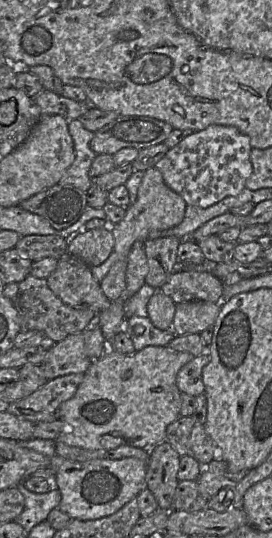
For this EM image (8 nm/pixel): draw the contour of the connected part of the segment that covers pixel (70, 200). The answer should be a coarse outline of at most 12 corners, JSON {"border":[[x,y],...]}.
{"border":[[69,184],[49,187],[18,206],[56,230],[74,224],[87,194]]}

